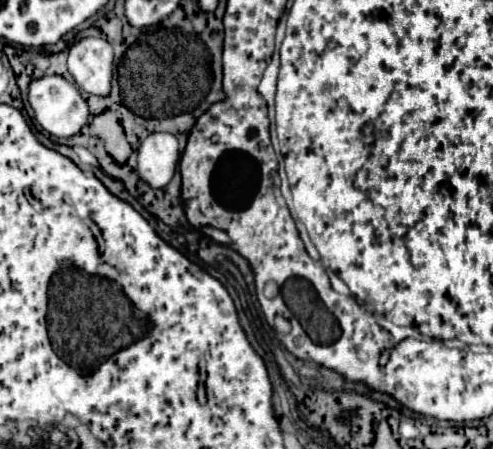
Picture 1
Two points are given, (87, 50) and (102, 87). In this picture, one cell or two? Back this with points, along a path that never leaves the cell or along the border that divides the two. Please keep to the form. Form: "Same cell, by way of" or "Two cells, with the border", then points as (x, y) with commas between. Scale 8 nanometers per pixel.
Same cell, by way of (96, 69)

